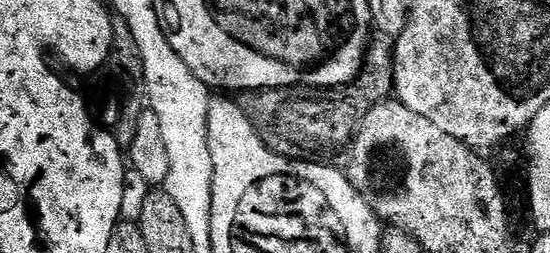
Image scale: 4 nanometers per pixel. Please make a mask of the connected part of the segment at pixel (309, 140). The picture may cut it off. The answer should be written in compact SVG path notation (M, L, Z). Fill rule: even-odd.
M380 31L372 34L371 40L365 51L365 64L362 71L356 77L355 83L346 85L340 89L328 91L302 91L300 88L291 89L258 89L250 92L243 108L247 119L253 127L259 139L272 153L278 153L281 157L289 157L292 161L315 161L329 163L348 150L353 134L357 132L357 126L365 118L369 110L376 107L381 101L390 100L393 93L393 47L395 41L390 34Z

